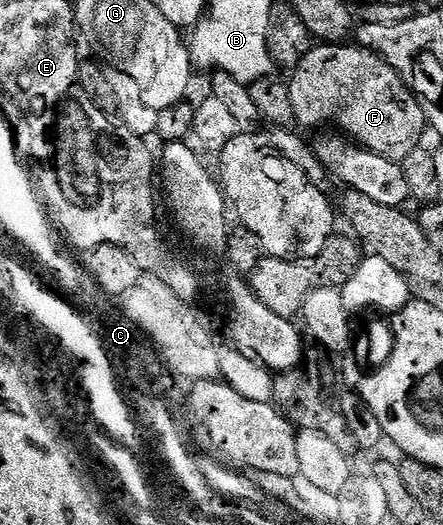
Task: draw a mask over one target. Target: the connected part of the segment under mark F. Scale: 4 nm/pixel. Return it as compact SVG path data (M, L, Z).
M316 43L301 58L300 64L293 69L290 76L287 88L295 115L294 123L300 129L336 124L340 128L336 129L360 148L390 158L395 156L395 148L403 150L414 145L424 130L425 121L421 106L414 94L407 91L393 66L385 63L377 53L359 47L358 43Z

